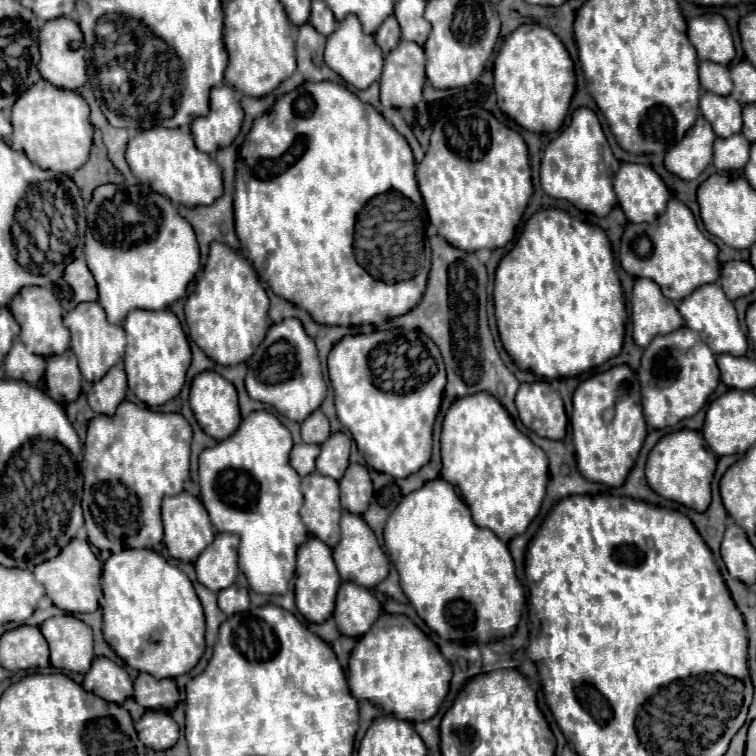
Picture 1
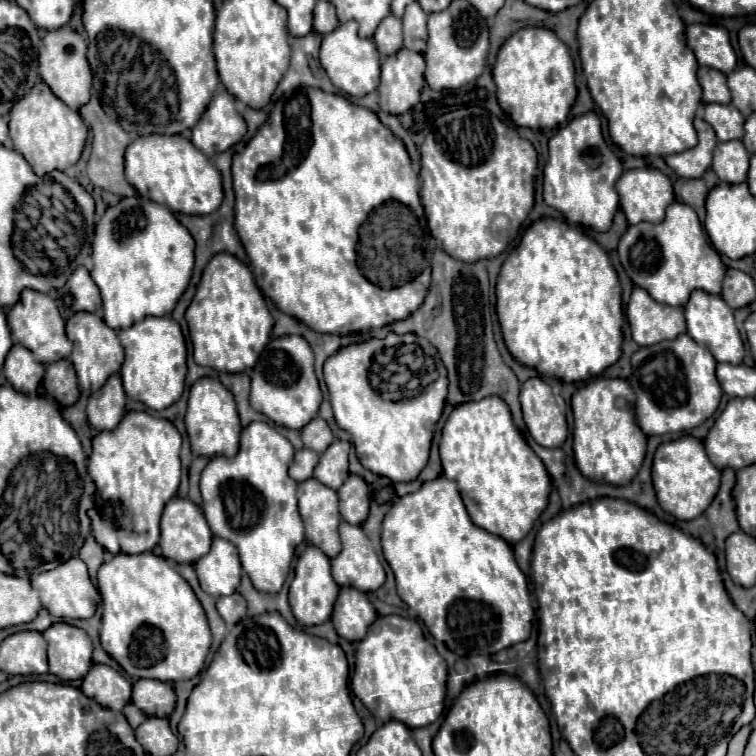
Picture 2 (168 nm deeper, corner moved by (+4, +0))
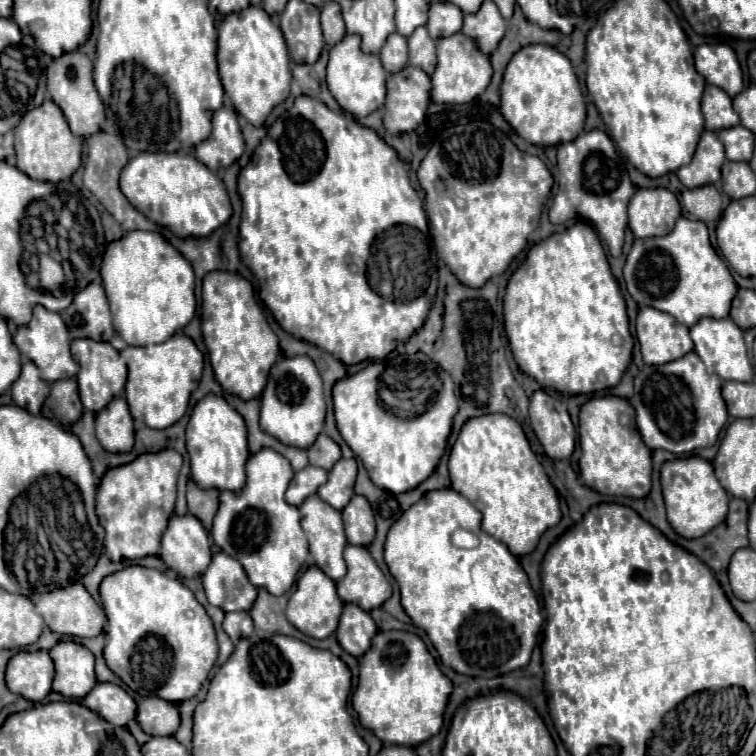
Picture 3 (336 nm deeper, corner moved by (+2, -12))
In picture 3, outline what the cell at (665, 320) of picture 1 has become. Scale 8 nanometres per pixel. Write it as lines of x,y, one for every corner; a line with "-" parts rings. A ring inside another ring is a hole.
640,308
636,338
646,364
666,364
694,348
688,326
656,308

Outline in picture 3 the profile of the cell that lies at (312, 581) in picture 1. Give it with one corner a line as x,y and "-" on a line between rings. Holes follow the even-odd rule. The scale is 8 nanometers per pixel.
310,566
296,582
296,592
290,596
286,606
286,618
306,636
328,638
336,632
338,618
342,614
342,600
336,594
336,584
318,566

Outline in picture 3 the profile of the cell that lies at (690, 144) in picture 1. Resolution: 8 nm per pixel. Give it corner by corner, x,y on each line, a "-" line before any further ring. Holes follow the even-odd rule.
704,130
696,154
690,164
678,168
678,178
686,188
700,188
720,180
720,166
724,162
724,146
716,132

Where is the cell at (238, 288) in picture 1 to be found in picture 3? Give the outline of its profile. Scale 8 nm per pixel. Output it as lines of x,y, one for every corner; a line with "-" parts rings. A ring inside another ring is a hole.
210,272
204,276
202,284
202,340
208,350
208,360
214,370
214,380
230,394
240,396
242,400
250,400
262,394
268,378
270,366
278,360
278,336
268,326
264,312
254,296
252,284
234,272

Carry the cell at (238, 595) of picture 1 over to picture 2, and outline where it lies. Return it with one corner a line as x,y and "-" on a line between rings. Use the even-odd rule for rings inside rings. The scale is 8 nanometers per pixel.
238,592
232,596
218,598
216,608
218,608
218,612
226,624
236,624
246,616
246,600

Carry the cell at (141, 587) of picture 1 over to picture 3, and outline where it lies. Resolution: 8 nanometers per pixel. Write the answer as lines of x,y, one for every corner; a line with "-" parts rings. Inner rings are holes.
128,566
102,580
100,598
108,618
104,646
104,660
108,668
116,676
120,676
130,690
138,692
140,696
158,696
168,702
182,702
196,696
216,662
218,644
212,620
208,618
206,610
198,604
194,594
180,580
172,580
160,570

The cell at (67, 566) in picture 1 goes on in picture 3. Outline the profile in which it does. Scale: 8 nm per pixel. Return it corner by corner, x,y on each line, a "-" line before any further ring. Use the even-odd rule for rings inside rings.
80,580
66,588
56,588
52,592
42,594
36,600
36,608
52,632
60,632
60,634
68,634
68,636
92,638
92,636
98,636
106,624
104,610
94,602
94,598
88,594
88,590
84,588
84,584

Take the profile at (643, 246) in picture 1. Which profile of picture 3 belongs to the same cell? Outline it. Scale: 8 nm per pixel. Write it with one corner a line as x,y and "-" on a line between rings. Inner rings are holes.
684,216
678,218
674,230
664,238
634,240
626,256
624,280
638,306
658,308
686,326
696,324
704,316
726,318
738,290
728,266
708,240
706,224

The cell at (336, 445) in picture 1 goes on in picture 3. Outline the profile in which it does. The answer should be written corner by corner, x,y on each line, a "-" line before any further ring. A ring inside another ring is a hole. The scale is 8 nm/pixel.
340,458
334,468
328,472
328,482
318,488
318,496
328,502
332,508
342,510
354,496
356,482
356,460

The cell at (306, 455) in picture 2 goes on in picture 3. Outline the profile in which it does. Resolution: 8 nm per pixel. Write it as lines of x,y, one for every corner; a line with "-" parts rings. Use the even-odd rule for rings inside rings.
306,466
304,470
296,472
288,490
286,490
286,500
294,506
300,506
310,494
316,494
316,490
326,482
328,472
324,468
316,466

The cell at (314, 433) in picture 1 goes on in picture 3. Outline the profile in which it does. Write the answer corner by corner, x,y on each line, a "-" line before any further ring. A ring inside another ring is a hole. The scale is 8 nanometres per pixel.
324,432
318,434
318,440
308,448
308,460
312,466
330,470
338,458
340,458
340,446
332,438
328,438

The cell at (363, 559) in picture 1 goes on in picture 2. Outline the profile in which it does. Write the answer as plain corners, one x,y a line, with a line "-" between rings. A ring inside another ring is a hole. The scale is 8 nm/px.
340,522
342,552
332,560
332,576
340,586
374,592
386,582
386,572
360,526

